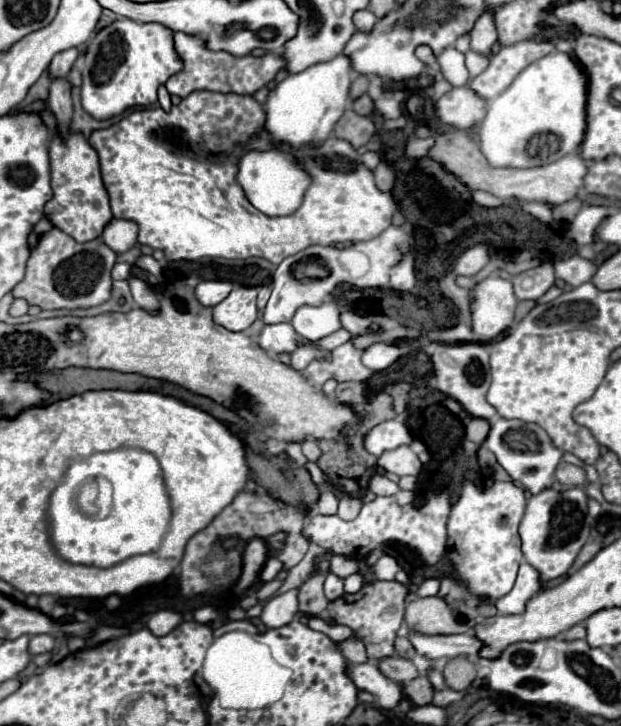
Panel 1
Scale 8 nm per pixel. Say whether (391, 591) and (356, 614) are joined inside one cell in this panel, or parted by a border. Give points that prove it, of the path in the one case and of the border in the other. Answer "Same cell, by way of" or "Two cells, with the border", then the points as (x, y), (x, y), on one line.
Same cell, by way of (384, 604)

